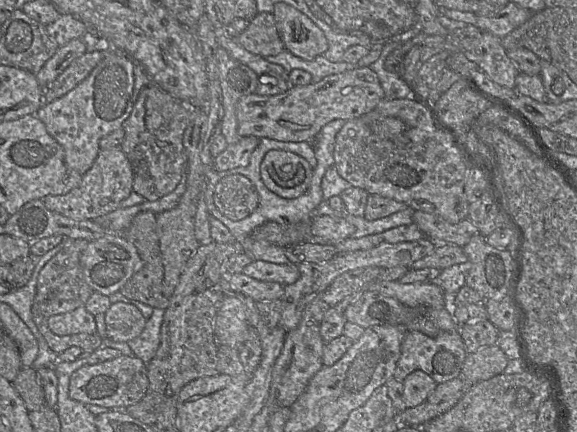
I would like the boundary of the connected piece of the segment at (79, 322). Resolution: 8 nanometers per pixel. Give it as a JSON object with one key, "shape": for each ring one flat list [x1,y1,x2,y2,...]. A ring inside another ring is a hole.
{"shape":[[85,306,71,312,49,317,48,327,54,334,59,336,97,333,95,317,87,311]]}

